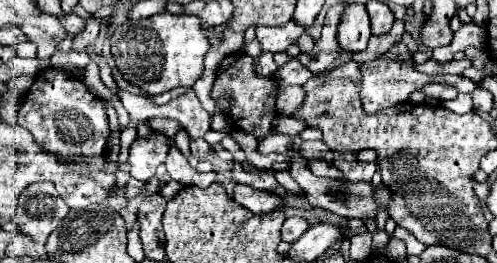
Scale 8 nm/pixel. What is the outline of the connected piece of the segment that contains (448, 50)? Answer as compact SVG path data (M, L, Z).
M451 42L449 46L443 46L443 48L435 48L433 50L433 60L439 62L439 64L445 64L445 62L453 60L453 54L455 54L455 42Z

